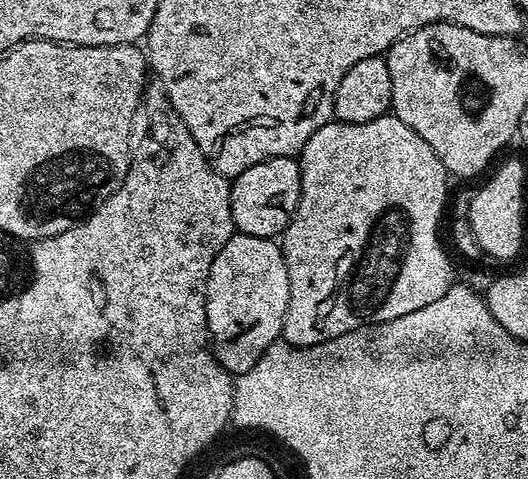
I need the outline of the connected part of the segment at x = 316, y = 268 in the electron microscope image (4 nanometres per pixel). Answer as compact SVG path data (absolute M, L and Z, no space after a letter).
M384 115L377 119L369 119L367 123L345 123L344 121L330 120L305 143L303 152L298 154L299 178L301 191L299 202L291 222L281 234L281 248L285 267L289 271L289 307L285 311L283 320L282 340L288 345L316 345L325 343L329 339L337 339L349 331L359 329L368 323L378 320L401 319L401 315L409 315L409 311L417 311L421 307L429 307L436 299L441 299L445 291L449 291L453 284L453 262L447 258L443 245L439 242L439 224L443 221L443 208L447 205L447 169L433 155L433 147L417 135L401 119L394 115Z

